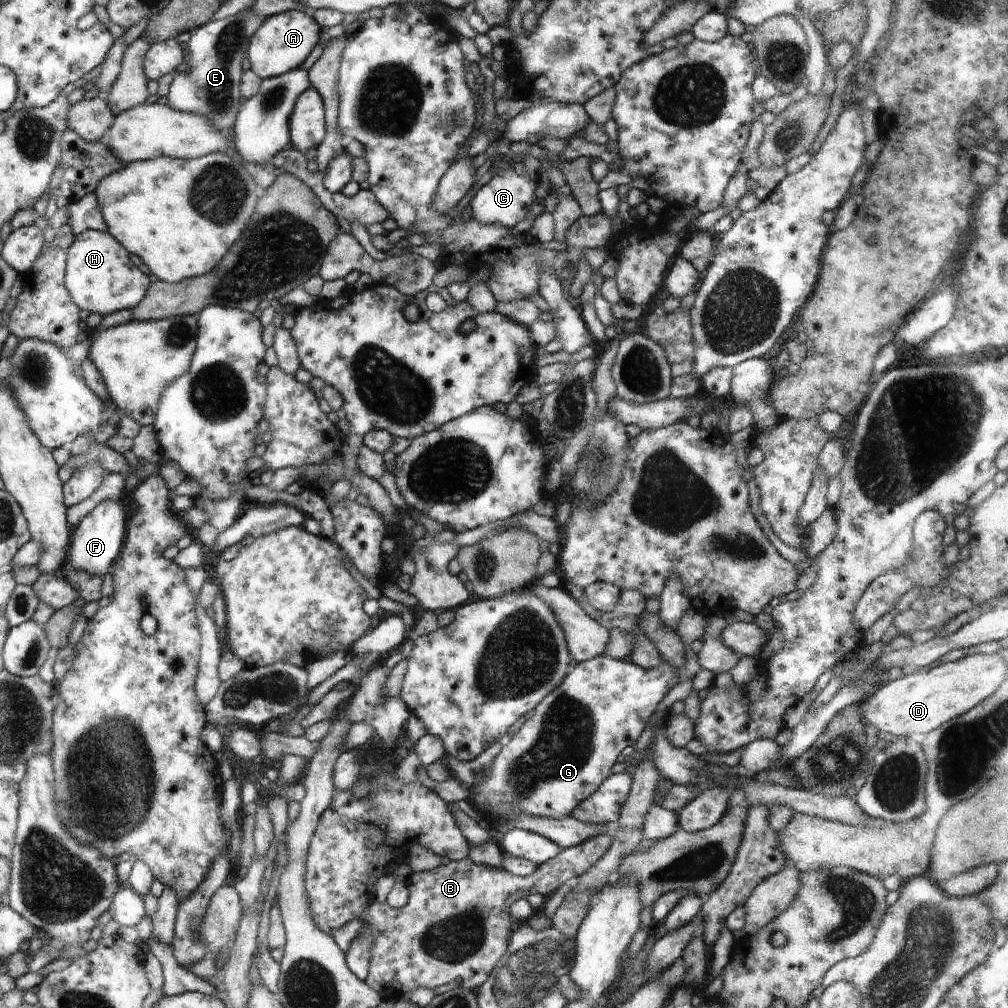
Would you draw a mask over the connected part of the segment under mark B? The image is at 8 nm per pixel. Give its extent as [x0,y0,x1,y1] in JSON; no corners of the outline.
[361,834,611,1001]

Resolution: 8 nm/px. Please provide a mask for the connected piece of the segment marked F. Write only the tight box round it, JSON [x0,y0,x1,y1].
[64,500,124,577]

